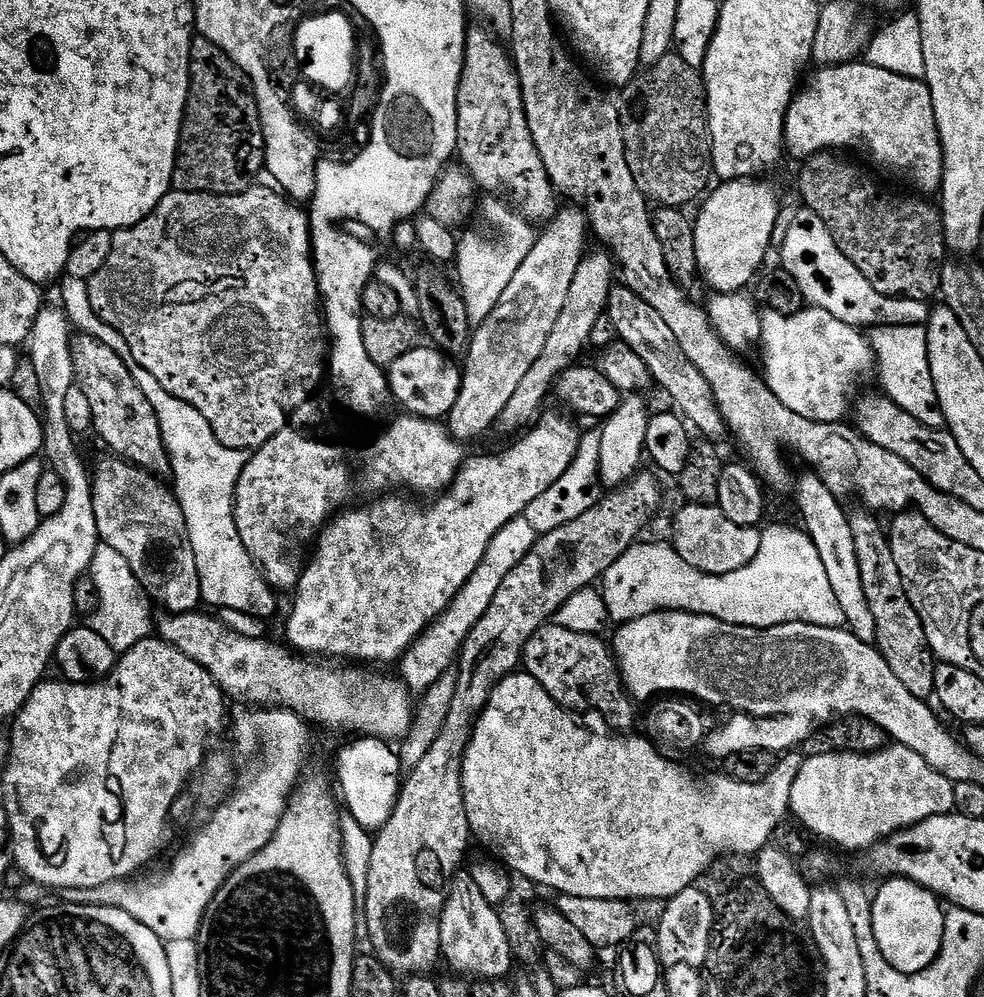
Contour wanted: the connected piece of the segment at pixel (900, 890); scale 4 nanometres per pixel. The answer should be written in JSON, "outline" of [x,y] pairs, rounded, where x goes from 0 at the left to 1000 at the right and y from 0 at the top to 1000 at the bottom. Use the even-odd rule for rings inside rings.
{"outline":[[[902,881],[897,886],[885,904],[884,934],[900,965],[909,973],[933,978],[955,960],[959,949],[960,908],[955,900],[927,883]]]}

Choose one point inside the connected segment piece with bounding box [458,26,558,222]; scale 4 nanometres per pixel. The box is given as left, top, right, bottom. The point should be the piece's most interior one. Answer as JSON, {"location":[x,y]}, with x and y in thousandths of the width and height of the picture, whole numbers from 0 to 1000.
{"location":[504,143]}

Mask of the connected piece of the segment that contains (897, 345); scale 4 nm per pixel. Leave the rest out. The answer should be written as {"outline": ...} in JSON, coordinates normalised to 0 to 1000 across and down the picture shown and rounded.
{"outline":[[[933,326],[889,328],[884,333],[884,344],[892,373],[894,369],[897,396],[903,397],[914,409],[921,411],[921,415],[933,419],[933,423],[946,429],[958,430],[959,416],[955,414],[949,379],[945,375],[942,328]]]}

